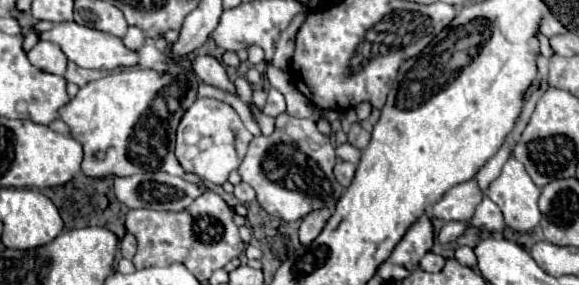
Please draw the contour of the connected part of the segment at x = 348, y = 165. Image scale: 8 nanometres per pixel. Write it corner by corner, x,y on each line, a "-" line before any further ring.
338,162
338,164
334,166
334,176
336,176
336,180
338,180
344,188
350,186
354,174
356,174
356,164
352,164
352,162

